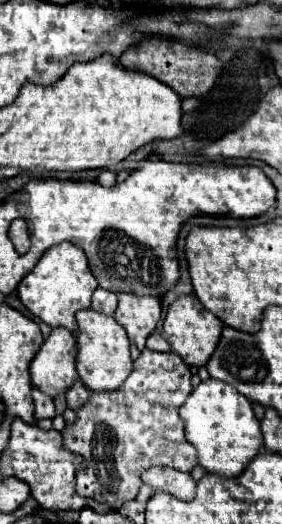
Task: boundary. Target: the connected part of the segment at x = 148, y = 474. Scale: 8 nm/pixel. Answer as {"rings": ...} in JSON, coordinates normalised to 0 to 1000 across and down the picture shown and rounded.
{"rings":[[[532,891],[525,899],[511,899],[504,918],[546,937],[603,941],[638,956],[681,956],[695,945],[695,922],[674,903],[645,903],[610,891]]]}

